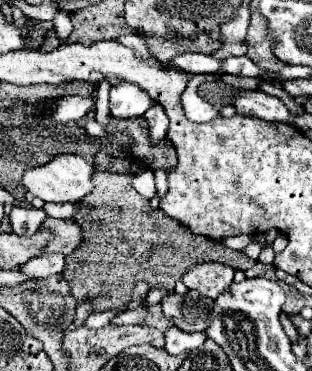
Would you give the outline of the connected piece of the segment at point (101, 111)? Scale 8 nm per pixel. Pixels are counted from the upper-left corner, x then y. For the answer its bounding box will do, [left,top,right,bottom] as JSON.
[95,80,111,127]

